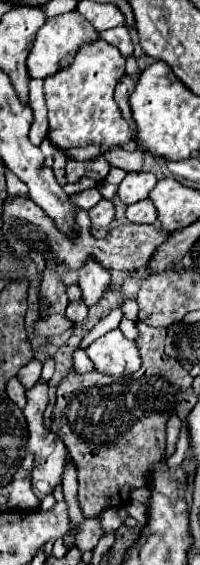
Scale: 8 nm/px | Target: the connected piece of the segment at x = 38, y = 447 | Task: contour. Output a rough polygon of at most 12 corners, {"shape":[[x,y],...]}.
{"shape":[[48,386],[28,390],[24,416],[42,500],[62,482],[66,446],[43,423]]}

